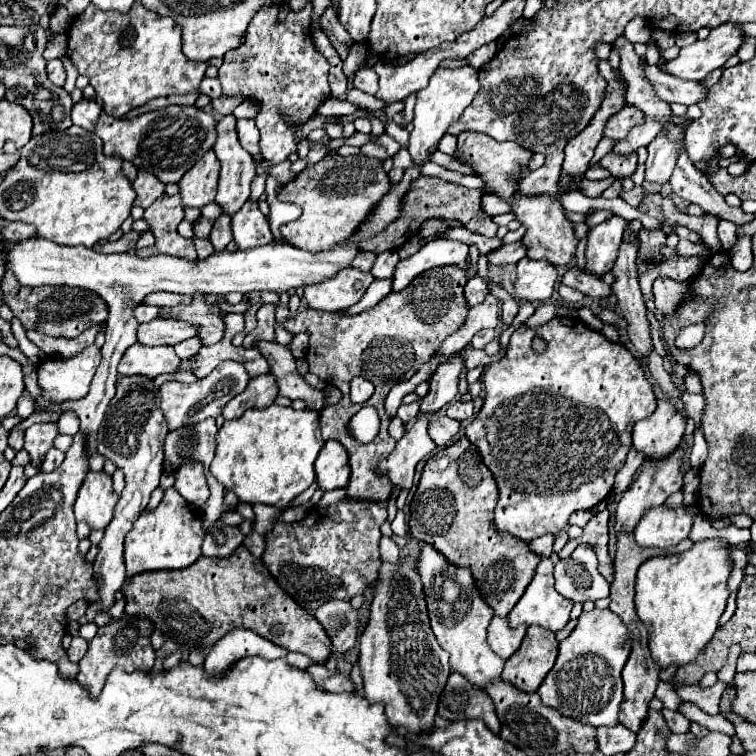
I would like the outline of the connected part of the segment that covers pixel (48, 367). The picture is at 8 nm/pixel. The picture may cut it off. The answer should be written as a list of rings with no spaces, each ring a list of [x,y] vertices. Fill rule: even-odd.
[[[96,345],[86,347],[70,361],[52,359],[38,365],[38,385],[46,391],[48,401],[80,399],[88,393],[90,381],[100,365],[100,349]]]

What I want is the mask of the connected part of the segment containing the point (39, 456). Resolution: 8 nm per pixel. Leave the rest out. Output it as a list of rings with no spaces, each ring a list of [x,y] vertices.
[[[36,423],[24,433],[24,451],[30,455],[30,465],[42,467],[44,455],[54,447],[54,439],[58,435],[56,423]]]

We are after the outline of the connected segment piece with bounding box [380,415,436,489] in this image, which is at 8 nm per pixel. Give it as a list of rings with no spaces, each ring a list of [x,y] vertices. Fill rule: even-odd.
[[[418,415],[416,423],[406,431],[404,443],[400,441],[390,457],[380,461],[380,473],[390,475],[390,481],[400,489],[410,489],[414,479],[414,469],[422,457],[436,449],[428,435],[428,419]]]

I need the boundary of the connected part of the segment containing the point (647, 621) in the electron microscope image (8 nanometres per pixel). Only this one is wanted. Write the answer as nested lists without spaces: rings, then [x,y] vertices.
[[[704,539],[692,545],[692,549],[680,553],[680,555],[656,555],[644,561],[644,565],[638,569],[636,575],[636,611],[640,621],[648,629],[648,647],[652,653],[654,663],[660,669],[668,667],[684,667],[704,651],[704,647],[710,643],[714,633],[718,631],[720,617],[726,609],[728,589],[726,581],[730,575],[730,557],[726,553],[728,543],[722,539]]]

